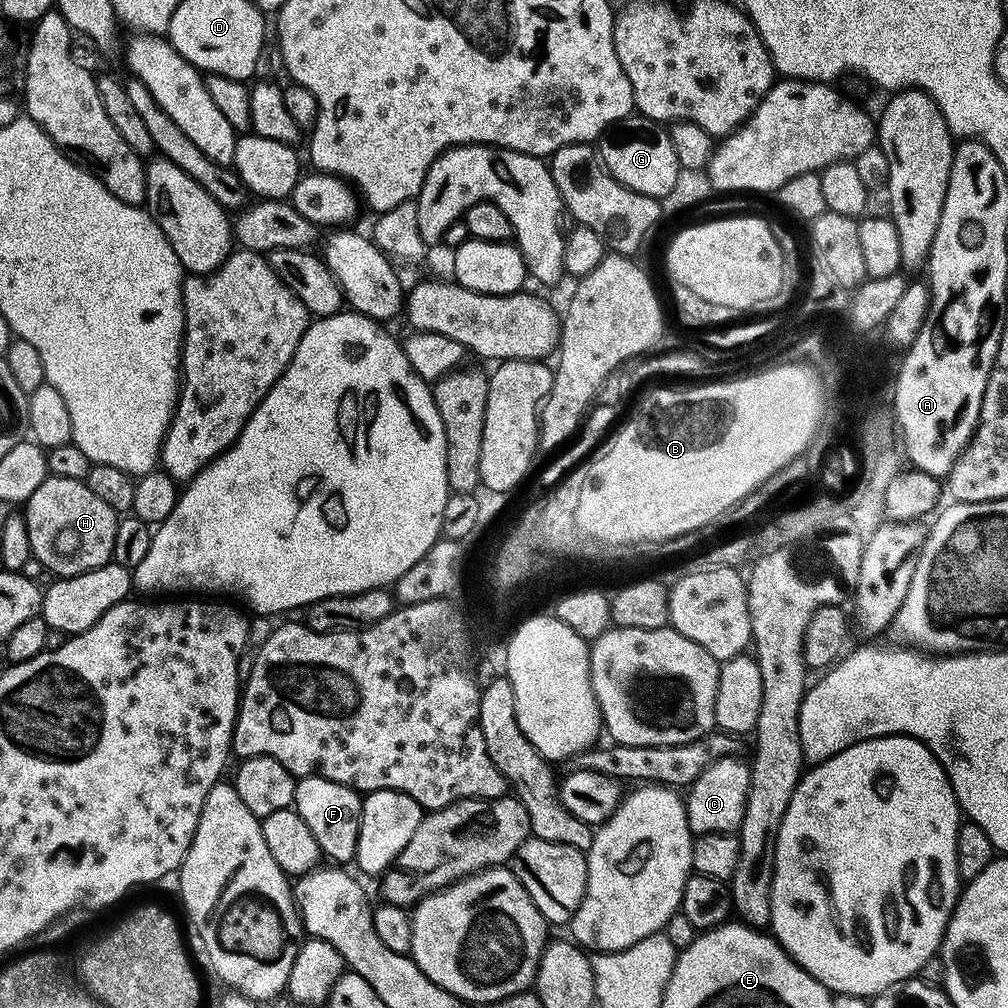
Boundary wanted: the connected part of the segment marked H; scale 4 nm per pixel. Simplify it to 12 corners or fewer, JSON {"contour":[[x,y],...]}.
{"contour":[[49,474],[23,505],[53,577],[112,560],[118,514]]}

